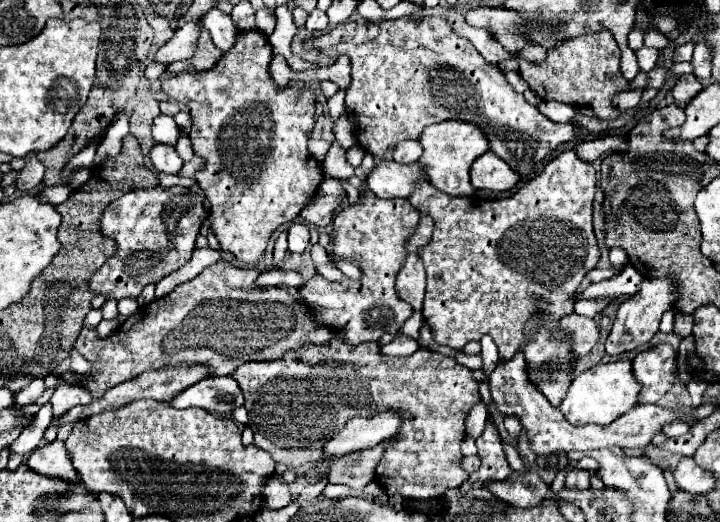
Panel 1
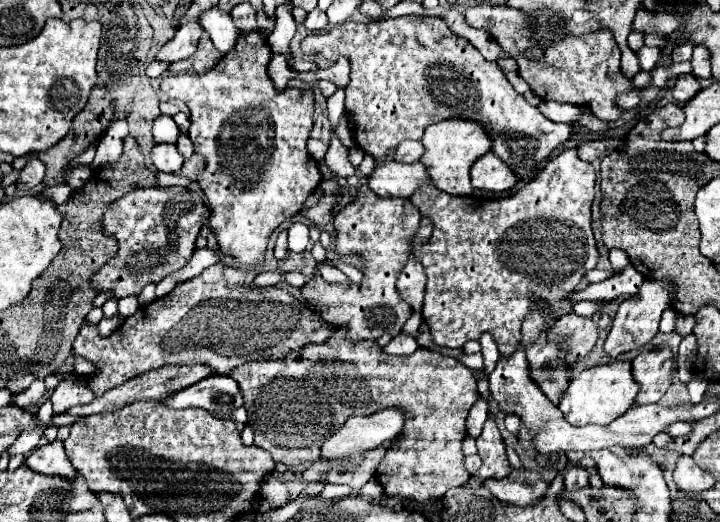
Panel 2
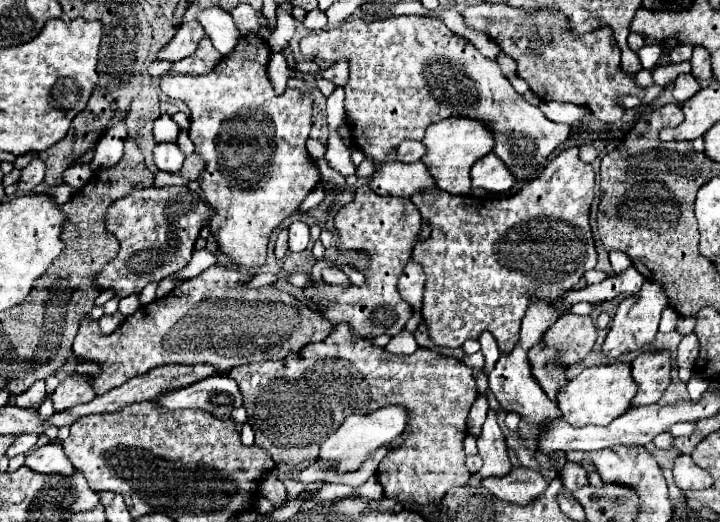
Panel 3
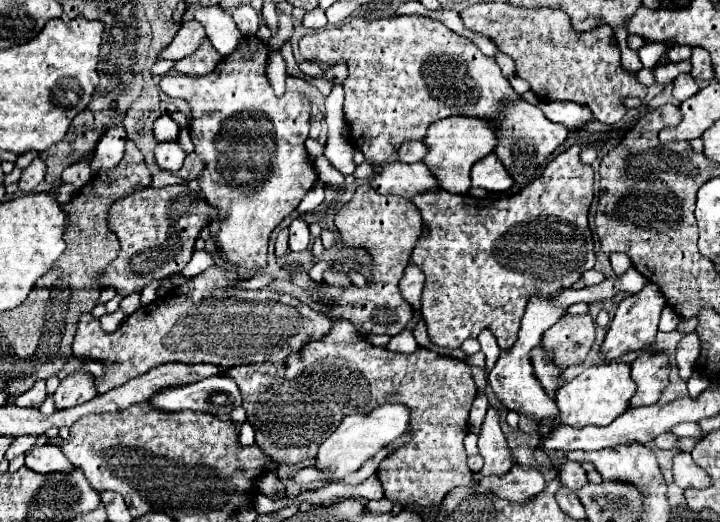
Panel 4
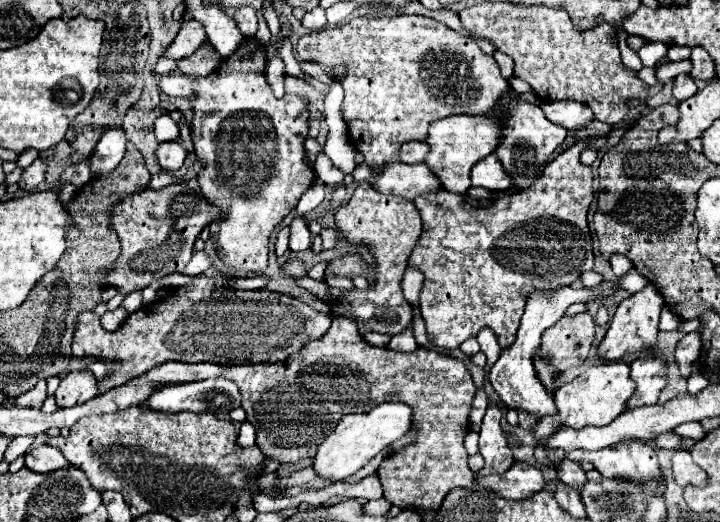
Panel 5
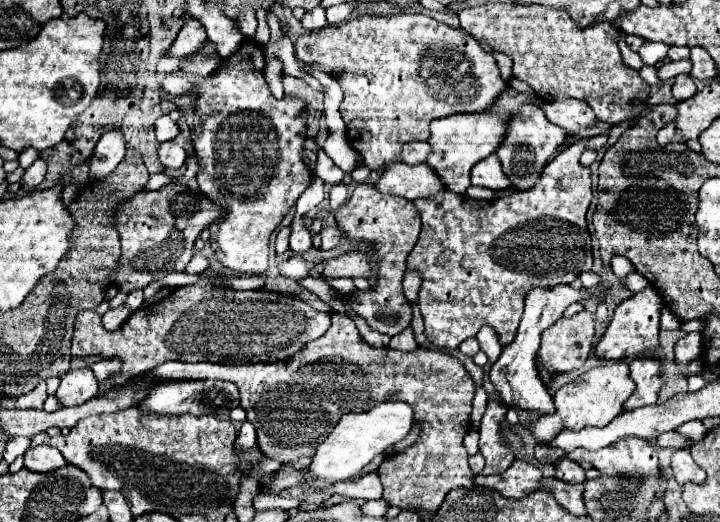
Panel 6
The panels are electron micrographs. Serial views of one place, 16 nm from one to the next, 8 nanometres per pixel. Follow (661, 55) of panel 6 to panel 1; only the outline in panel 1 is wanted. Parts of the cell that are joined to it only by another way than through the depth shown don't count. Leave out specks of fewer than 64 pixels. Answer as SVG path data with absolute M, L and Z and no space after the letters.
M642 46L640 50L636 50L636 60L638 60L640 72L650 72L650 70L656 66L658 50L656 50L656 48L646 48L646 46Z

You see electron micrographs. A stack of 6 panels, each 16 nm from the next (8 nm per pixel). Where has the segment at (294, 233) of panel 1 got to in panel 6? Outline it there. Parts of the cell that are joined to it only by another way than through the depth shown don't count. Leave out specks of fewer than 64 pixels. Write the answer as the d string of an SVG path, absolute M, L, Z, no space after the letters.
M294 216L290 228L292 228L290 250L294 250L294 252L308 252L308 250L312 250L312 234L310 234L310 230L306 230L302 218Z

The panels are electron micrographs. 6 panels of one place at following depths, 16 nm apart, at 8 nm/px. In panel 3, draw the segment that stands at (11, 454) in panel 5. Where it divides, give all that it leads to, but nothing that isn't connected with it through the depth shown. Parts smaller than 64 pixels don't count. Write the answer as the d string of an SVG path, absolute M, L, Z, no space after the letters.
M32 432L32 434L20 434L16 440L14 440L14 444L8 448L8 458L12 458L12 456L16 456L16 454L28 454L34 446L36 446L36 442L38 442L38 438L40 438L40 434L38 432Z

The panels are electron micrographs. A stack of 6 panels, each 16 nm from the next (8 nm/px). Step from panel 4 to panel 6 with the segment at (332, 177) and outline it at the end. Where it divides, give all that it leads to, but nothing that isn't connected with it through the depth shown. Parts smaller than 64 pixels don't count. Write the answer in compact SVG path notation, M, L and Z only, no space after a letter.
M320 149L317 152L317 162L315 174L321 178L325 183L335 185L342 182L344 173L338 168L326 153Z

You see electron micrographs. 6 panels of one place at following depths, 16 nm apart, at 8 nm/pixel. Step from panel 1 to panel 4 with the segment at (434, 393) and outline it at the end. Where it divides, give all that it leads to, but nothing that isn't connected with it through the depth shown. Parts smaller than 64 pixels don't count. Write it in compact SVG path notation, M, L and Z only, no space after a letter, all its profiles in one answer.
M342 320L332 324L332 330L324 340L306 344L300 352L290 354L280 366L272 362L242 364L224 374L236 380L242 392L242 406L248 414L248 422L256 430L256 446L268 452L268 456L272 456L278 464L294 466L302 460L314 460L318 446L348 414L368 414L384 404L404 404L410 408L408 432L412 432L412 438L402 448L390 452L384 458L384 468L378 468L378 480L384 486L384 496L400 506L438 506L448 490L456 486L470 486L474 474L468 472L462 440L468 434L466 420L478 390L472 380L472 370L462 360L440 356L428 348L418 348L412 354L392 354L374 346L366 338L356 336L352 324Z

